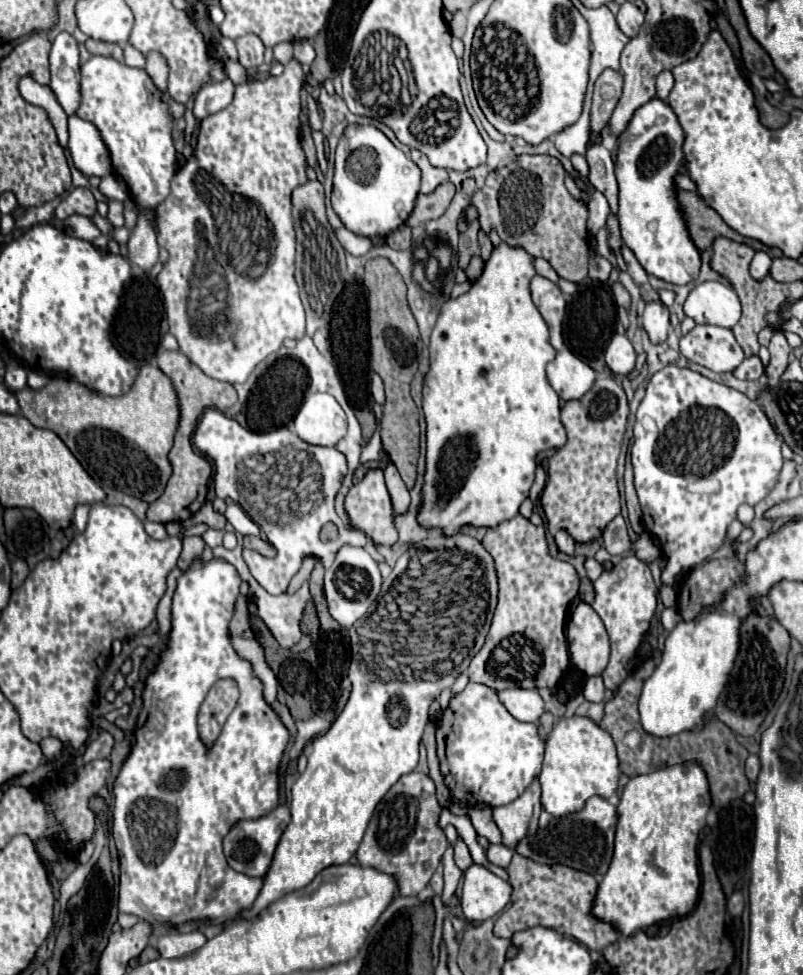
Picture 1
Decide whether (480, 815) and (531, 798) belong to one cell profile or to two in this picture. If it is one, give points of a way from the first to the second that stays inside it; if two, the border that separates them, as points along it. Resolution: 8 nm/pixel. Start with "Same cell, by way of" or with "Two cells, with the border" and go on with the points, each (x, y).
Two cells, with the border (492, 807), (492, 819), (495, 821), (497, 828), (499, 828), (501, 834), (503, 835), (504, 844)

